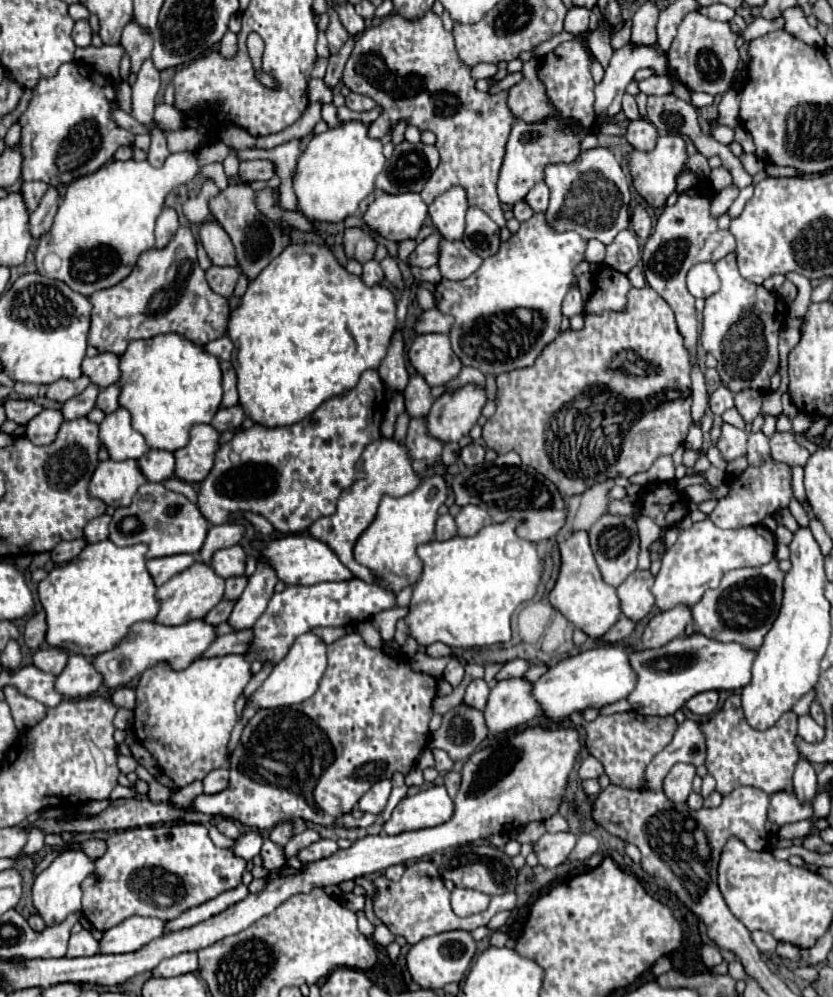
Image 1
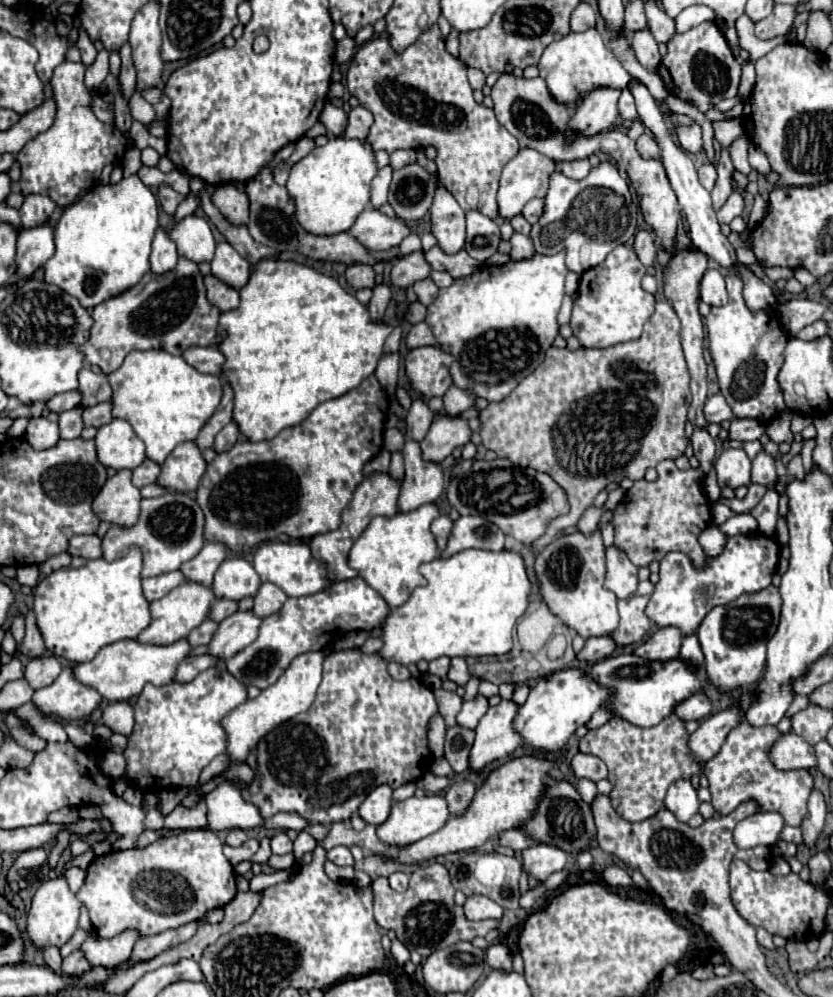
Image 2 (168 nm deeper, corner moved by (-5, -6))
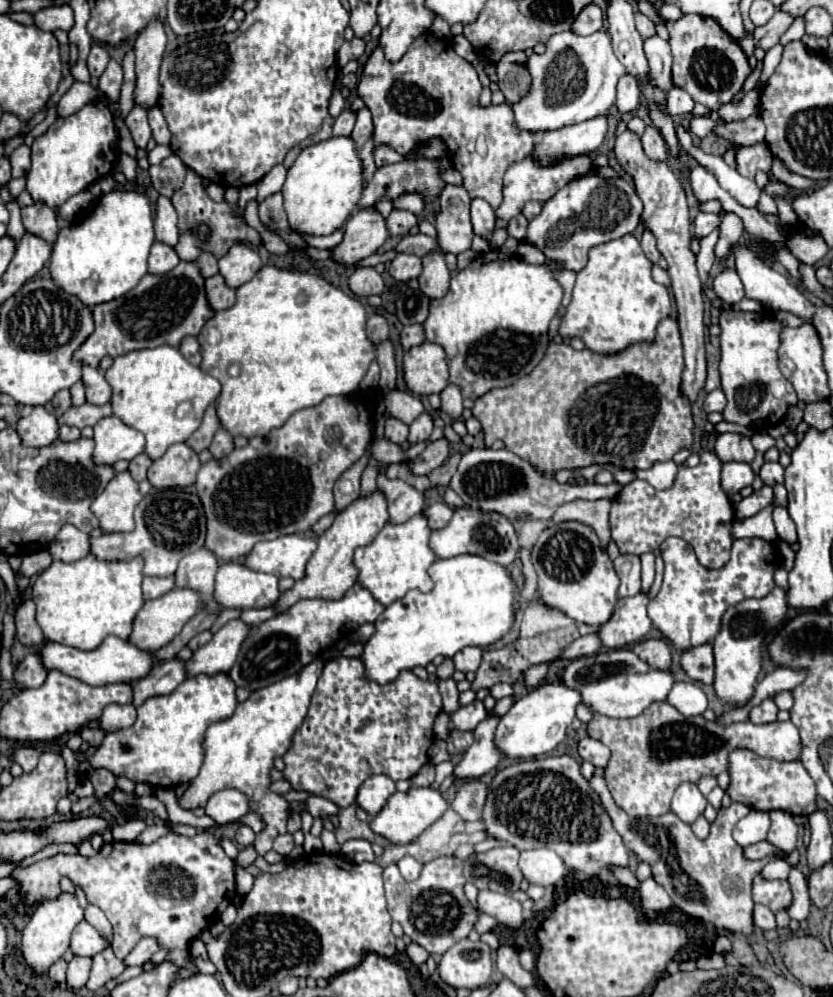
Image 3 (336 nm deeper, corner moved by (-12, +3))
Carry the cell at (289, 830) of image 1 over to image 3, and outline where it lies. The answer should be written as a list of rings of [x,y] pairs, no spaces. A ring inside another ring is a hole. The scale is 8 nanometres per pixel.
[[[282,833],[274,839],[274,849],[280,853],[280,855],[288,855],[292,849],[294,849],[294,837],[292,833]]]

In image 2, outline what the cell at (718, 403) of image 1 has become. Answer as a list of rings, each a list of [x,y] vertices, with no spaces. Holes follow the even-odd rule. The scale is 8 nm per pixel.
[[[715,394],[711,398],[707,398],[705,406],[703,406],[703,416],[707,422],[723,422],[723,420],[731,420],[731,408],[727,406],[727,402],[723,400],[721,394]]]

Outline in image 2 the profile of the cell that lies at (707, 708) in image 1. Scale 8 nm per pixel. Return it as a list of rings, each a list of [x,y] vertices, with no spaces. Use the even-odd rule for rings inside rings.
[[[695,692],[689,698],[685,698],[683,702],[679,702],[673,710],[673,714],[677,718],[681,718],[683,722],[689,720],[703,720],[707,714],[711,712],[711,702],[703,692]]]

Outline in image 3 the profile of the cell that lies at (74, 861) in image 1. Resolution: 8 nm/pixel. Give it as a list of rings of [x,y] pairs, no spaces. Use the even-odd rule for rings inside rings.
[[[62,891],[56,899],[44,899],[32,913],[28,925],[22,931],[22,955],[24,963],[32,967],[36,973],[46,973],[52,963],[56,963],[70,945],[70,935],[74,927],[84,919],[84,909],[78,903],[74,893]]]

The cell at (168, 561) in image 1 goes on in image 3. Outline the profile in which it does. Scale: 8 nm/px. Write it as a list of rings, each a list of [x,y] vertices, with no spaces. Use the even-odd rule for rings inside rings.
[[[168,575],[168,577],[144,577],[142,591],[144,591],[146,599],[156,599],[156,597],[168,593],[170,589],[174,589],[174,575]]]

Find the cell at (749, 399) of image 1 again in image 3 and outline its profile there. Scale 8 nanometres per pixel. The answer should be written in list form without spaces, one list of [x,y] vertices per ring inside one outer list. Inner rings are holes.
[[[722,433],[716,439],[714,451],[718,459],[724,461],[752,461],[754,459],[754,447],[750,443],[750,437],[740,433]]]

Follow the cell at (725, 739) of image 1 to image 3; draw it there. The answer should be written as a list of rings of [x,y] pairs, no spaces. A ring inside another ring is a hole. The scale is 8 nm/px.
[[[738,749],[728,755],[728,775],[730,785],[726,793],[730,795],[732,801],[744,803],[760,811],[780,809],[792,815],[810,815],[816,811],[816,785],[800,761],[780,763],[764,757],[756,759],[754,751]]]

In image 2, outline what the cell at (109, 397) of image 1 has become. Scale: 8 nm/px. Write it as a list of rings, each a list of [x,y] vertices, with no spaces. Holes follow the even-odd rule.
[[[111,402],[97,404],[95,408],[85,408],[81,412],[81,420],[83,420],[85,426],[93,426],[93,428],[101,428],[101,426],[109,424],[113,420],[113,416],[111,416]]]

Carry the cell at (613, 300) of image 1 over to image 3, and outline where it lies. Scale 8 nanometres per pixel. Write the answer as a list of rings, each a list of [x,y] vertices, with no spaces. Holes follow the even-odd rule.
[[[624,235],[590,249],[588,265],[578,273],[576,287],[560,335],[580,337],[596,353],[618,353],[632,343],[652,341],[660,319],[672,313],[668,289],[652,279],[652,261],[644,255],[634,235]]]

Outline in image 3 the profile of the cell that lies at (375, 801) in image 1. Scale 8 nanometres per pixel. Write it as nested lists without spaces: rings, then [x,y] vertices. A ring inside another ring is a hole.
[[[374,775],[362,783],[356,803],[370,817],[374,817],[374,815],[378,815],[378,811],[382,811],[382,807],[386,807],[390,795],[394,795],[394,793],[396,793],[396,783],[390,777]]]

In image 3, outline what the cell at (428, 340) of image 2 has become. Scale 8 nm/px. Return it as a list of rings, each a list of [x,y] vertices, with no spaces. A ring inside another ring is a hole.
[[[414,323],[414,325],[408,325],[402,329],[402,335],[400,335],[400,343],[404,349],[410,349],[414,345],[420,345],[426,341],[426,333],[422,331],[422,325],[420,323]]]

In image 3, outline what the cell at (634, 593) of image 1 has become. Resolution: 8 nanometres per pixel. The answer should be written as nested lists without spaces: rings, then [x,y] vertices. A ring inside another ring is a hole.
[[[648,593],[620,599],[612,619],[598,629],[602,645],[608,649],[620,649],[644,639],[652,629],[652,621],[646,615],[648,603]]]

